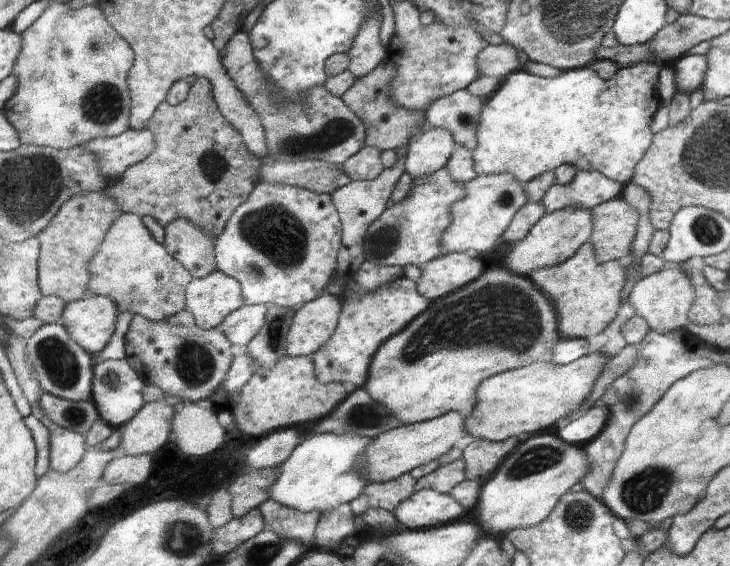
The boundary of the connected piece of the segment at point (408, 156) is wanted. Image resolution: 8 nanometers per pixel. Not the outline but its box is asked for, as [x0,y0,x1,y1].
[404,127,457,180]

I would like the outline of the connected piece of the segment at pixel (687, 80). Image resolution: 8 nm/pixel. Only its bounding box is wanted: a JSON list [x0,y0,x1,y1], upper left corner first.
[676,55,707,93]

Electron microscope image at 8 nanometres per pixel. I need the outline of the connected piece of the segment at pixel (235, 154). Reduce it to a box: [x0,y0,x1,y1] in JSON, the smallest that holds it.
[104,77,262,240]

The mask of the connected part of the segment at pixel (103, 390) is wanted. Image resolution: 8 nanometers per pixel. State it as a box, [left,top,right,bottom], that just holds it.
[93,356,142,428]

